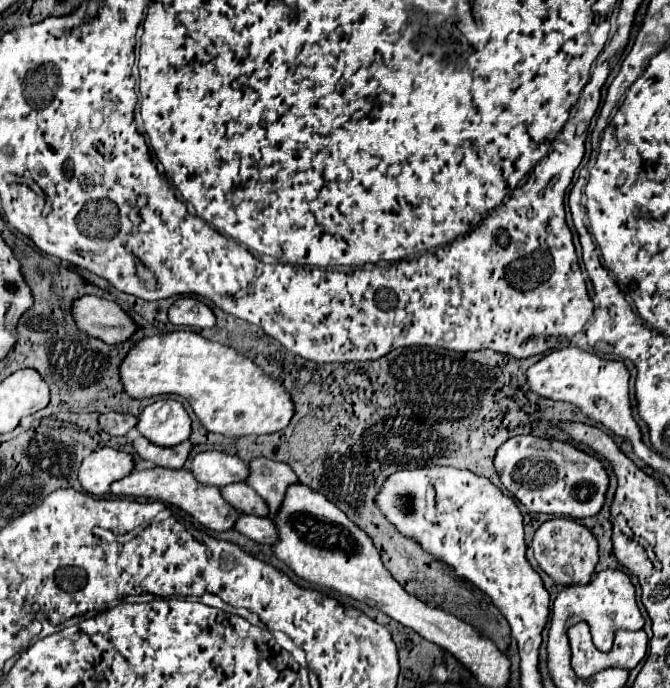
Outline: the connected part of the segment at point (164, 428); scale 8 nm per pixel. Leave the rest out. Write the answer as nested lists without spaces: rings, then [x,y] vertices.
[[[159,399],[141,411],[135,429],[155,445],[173,447],[189,439],[191,419],[179,401]]]

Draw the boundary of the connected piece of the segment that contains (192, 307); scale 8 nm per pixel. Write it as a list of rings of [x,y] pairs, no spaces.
[[[179,297],[169,307],[169,321],[181,327],[197,327],[207,329],[215,325],[215,315],[209,305],[195,297]]]

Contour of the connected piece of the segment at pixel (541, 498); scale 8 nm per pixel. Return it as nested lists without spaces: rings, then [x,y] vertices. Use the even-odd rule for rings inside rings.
[[[533,435],[511,437],[497,449],[493,463],[505,489],[533,513],[583,519],[597,515],[603,507],[609,479],[601,461],[571,447],[569,443]]]

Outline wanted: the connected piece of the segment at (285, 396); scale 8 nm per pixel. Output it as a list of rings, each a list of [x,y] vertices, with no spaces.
[[[193,331],[143,337],[125,355],[119,367],[119,381],[133,399],[155,395],[185,397],[207,431],[233,439],[281,431],[293,417],[293,401],[281,383],[265,375],[261,367],[235,349]]]

